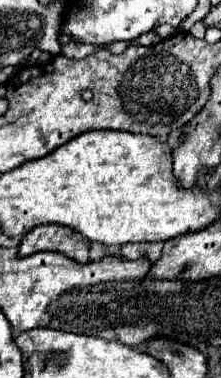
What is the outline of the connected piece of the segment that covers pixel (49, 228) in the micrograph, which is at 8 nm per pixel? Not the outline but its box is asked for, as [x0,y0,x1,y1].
[18,225,90,263]

